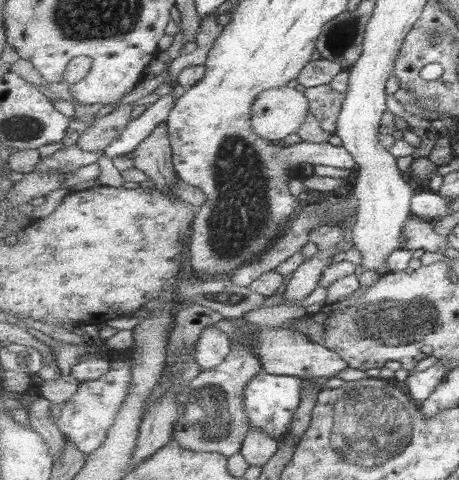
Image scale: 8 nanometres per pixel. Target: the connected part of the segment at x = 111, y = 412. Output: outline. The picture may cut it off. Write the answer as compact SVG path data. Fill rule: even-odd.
M131 359L111 361L111 369L104 377L82 381L78 393L68 403L53 403L51 406L51 416L55 424L87 457L103 445L108 432L116 424L122 402L130 395L132 378L134 375Z

